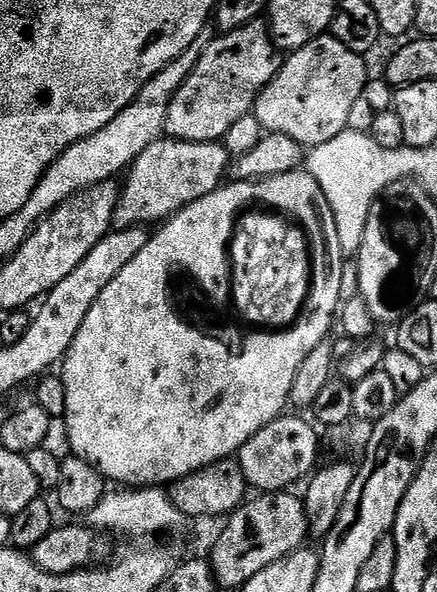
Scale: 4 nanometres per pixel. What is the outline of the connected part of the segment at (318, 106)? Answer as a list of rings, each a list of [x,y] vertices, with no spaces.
[[[321,35],[306,43],[300,49],[291,50],[283,58],[271,81],[256,94],[254,98],[254,116],[261,130],[284,135],[297,141],[302,147],[315,147],[334,139],[349,128],[348,116],[361,100],[364,86],[369,84],[368,69],[364,66],[365,58],[359,53],[350,51],[337,37]]]

